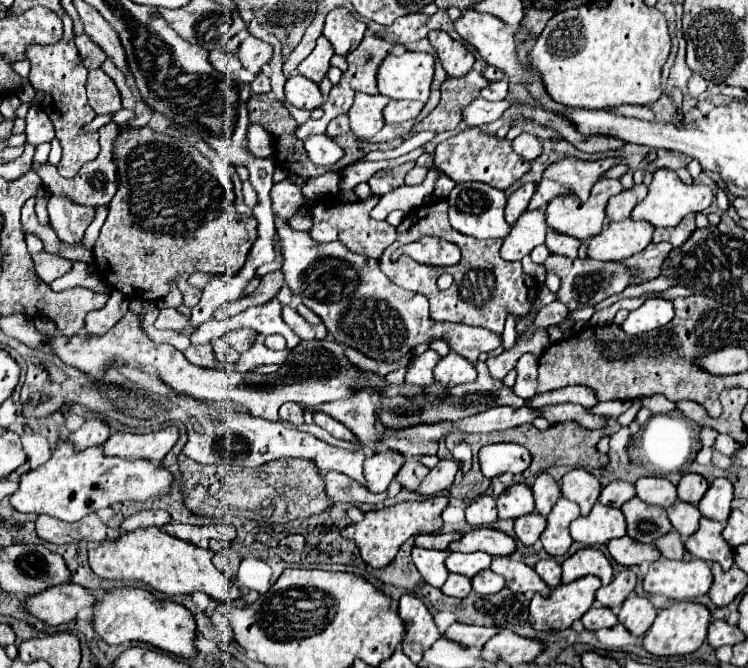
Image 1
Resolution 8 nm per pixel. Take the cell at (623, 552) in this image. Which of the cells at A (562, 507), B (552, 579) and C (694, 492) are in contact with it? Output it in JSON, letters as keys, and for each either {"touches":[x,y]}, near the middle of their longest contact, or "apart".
{"A":"apart","B":"apart","C":"apart"}

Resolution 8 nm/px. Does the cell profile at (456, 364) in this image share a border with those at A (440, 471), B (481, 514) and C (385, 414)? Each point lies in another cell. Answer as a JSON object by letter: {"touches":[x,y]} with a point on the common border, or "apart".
{"A":"apart","B":"apart","C":{"touches":[467,382]}}

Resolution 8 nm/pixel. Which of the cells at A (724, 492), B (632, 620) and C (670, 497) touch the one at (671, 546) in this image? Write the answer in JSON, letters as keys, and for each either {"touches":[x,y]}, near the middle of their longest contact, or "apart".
{"A":"apart","B":"apart","C":"apart"}

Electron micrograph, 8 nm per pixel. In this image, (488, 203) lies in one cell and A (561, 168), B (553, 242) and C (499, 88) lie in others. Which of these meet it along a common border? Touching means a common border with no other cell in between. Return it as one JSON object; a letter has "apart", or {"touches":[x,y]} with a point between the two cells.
{"A":"apart","B":"apart","C":"apart"}

